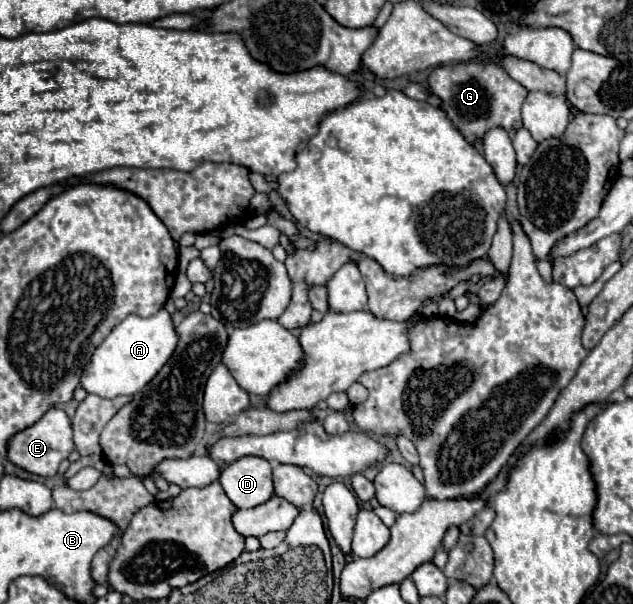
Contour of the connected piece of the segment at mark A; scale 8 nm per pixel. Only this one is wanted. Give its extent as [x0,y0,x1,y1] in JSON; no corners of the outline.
[80,308,178,398]

